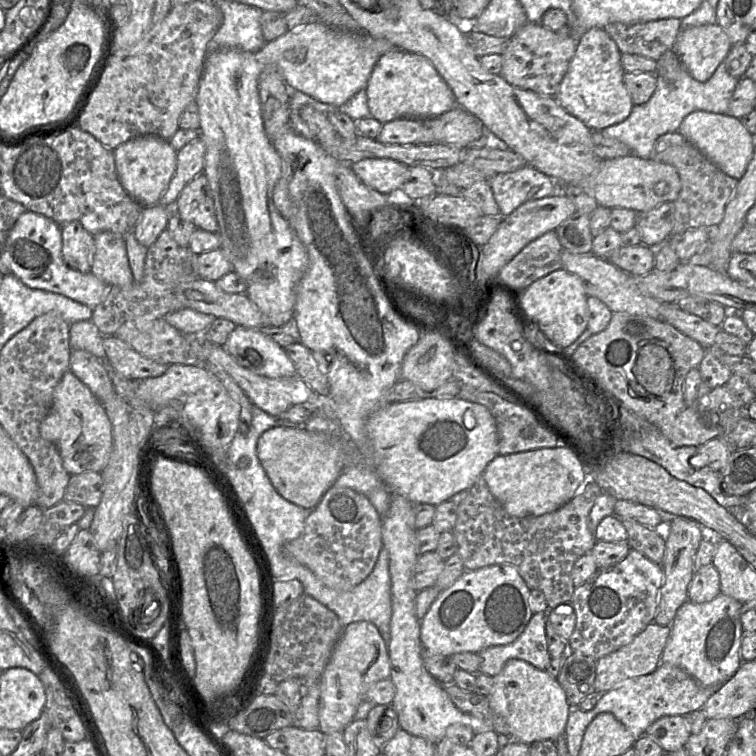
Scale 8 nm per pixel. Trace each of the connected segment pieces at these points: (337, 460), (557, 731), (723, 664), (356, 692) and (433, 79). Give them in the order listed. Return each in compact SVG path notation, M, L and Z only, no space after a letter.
M282 423L259 437L257 456L272 485L284 499L305 509L313 509L344 468L344 440L345 435L340 440L328 440L325 434Z
M510 659L493 680L493 688L486 697L490 708L510 726L511 741L526 744L547 739L555 741L564 734L571 706L557 679L546 670L539 670L524 660Z
M720 593L705 603L687 600L677 611L671 623L671 633L660 657L660 662L669 663L684 670L706 686L721 686L739 669L741 641L744 630L741 624L742 603Z
M368 621L353 622L344 627L320 678L319 730L324 734L343 732L354 720L368 689L376 682L388 679L390 674L389 652L378 628Z
M400 49L379 57L365 91L370 116L381 124L402 118L431 120L456 106L453 92L431 63L420 54Z

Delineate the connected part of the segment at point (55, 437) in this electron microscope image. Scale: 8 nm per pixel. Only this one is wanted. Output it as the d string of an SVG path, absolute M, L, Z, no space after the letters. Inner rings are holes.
M70 370L57 384L51 408L40 425L40 434L59 450L64 469L72 476L84 472L101 472L112 450L112 426L102 403Z

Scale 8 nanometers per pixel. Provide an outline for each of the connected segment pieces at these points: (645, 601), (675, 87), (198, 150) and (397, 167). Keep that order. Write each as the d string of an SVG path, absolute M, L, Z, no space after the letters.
M630 549L628 555L619 563L606 569L598 569L584 584L574 589L569 603L576 615L575 628L567 642L571 651L599 659L629 644L648 624L654 623L662 582L661 565L633 549Z
M724 61L706 82L695 80L687 70L681 72L674 84L670 84L663 77L657 77L656 89L646 103L634 105L624 121L609 126L601 132L628 145L635 156L650 159L655 140L665 133L677 132L688 114L694 111L728 114L730 99L738 81L738 78L728 73Z
M201 137L196 138L177 151L175 173L159 203L170 211L185 185L203 173L206 147Z
M368 158L348 165L363 184L381 194L400 190L409 171L404 164L388 159Z

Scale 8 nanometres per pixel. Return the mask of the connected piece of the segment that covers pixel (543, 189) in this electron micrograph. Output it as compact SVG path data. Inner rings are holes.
M526 165L516 171L499 173L488 179L501 217L510 215L528 200L563 195L563 186L543 172Z

